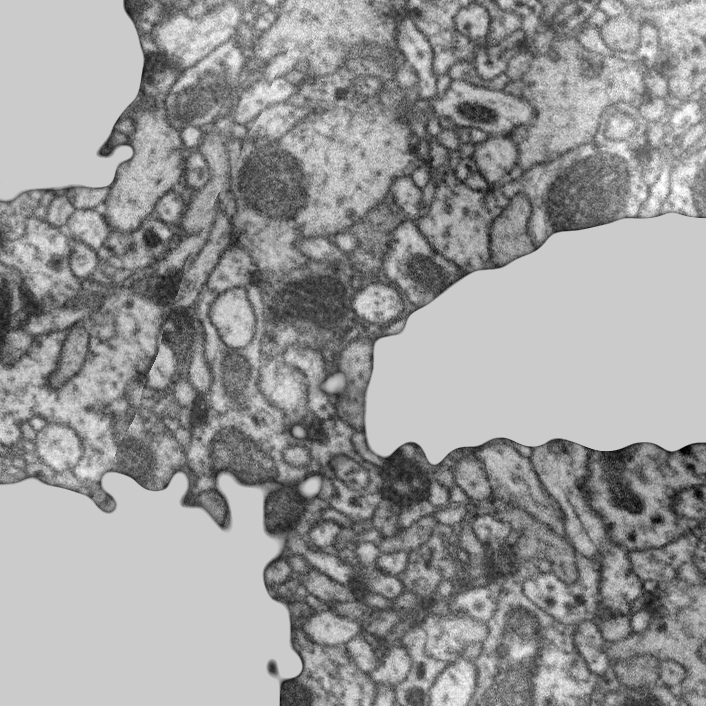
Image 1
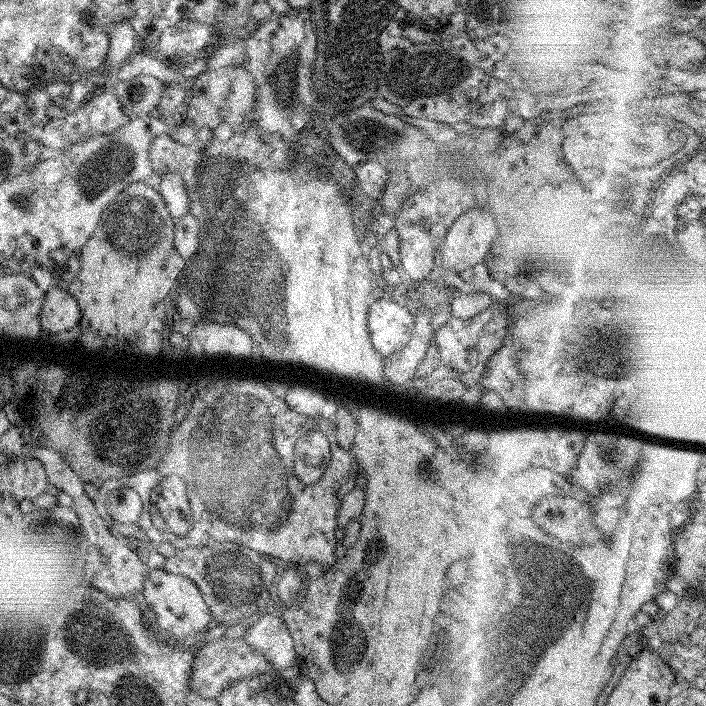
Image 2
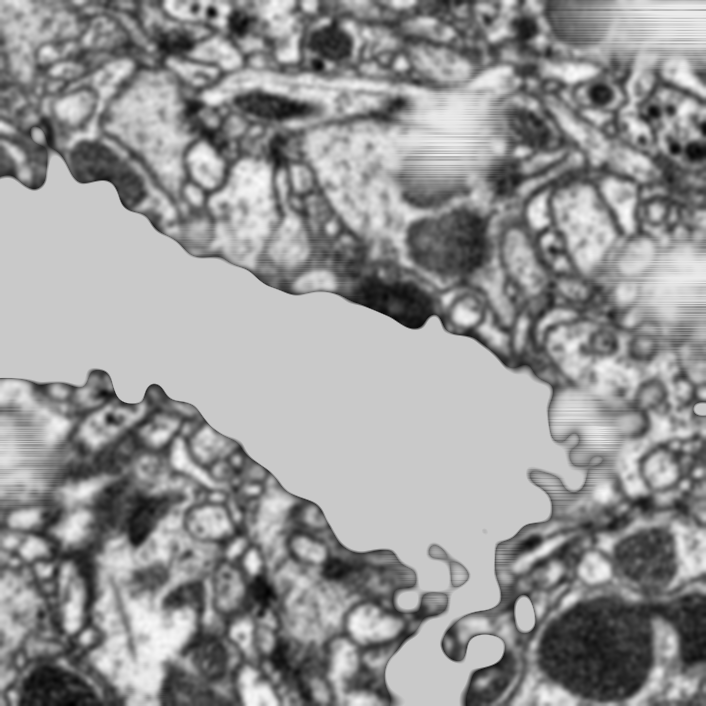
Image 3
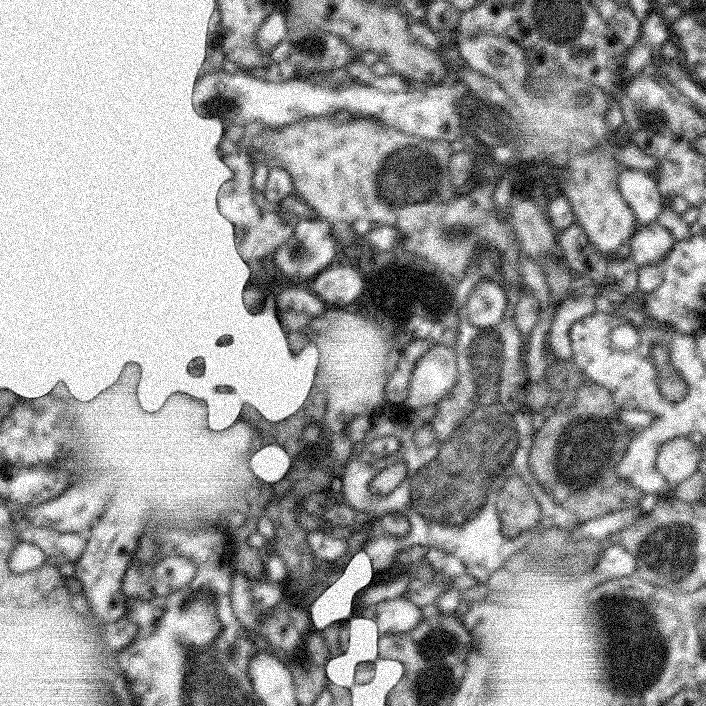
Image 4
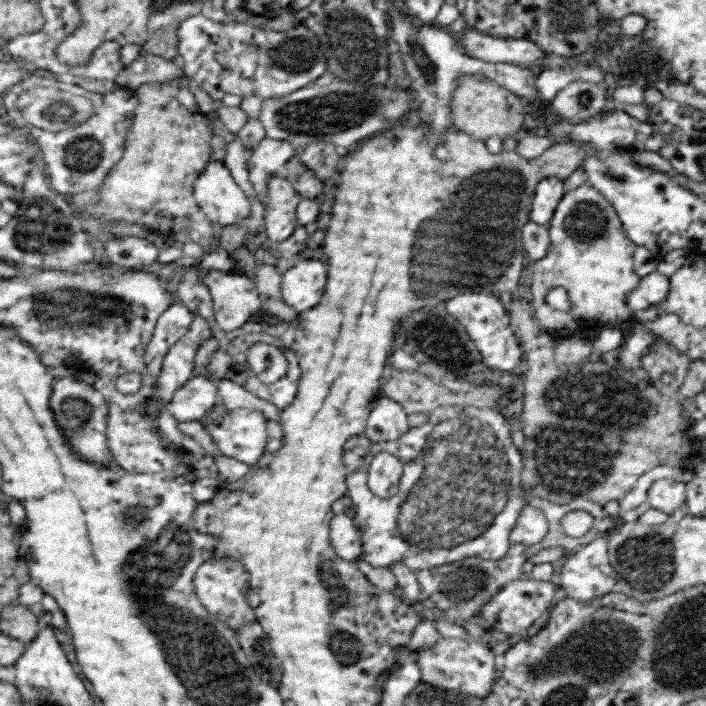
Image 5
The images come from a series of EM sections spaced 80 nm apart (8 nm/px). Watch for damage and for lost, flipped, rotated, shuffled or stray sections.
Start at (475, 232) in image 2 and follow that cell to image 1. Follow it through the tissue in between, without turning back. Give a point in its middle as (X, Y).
(495, 159)

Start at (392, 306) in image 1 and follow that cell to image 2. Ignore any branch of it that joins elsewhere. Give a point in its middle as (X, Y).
(389, 325)

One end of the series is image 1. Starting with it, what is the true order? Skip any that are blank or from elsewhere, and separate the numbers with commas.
1, 4, 3, 5, 2

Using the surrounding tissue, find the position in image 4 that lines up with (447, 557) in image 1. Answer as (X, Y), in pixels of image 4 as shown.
(273, 541)

